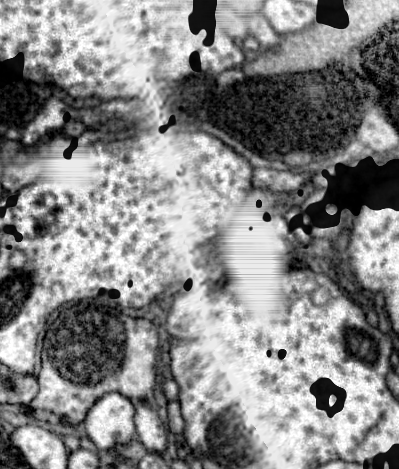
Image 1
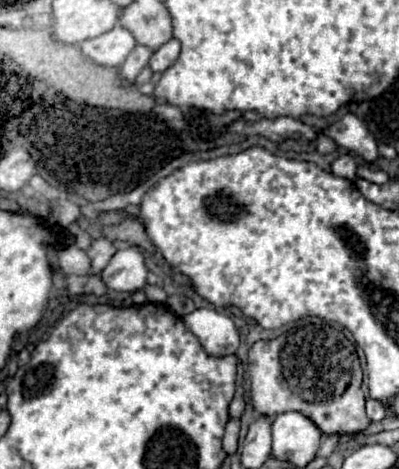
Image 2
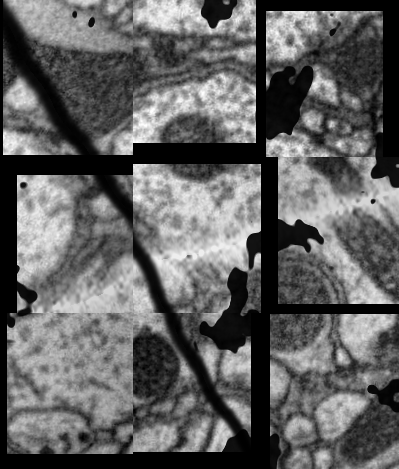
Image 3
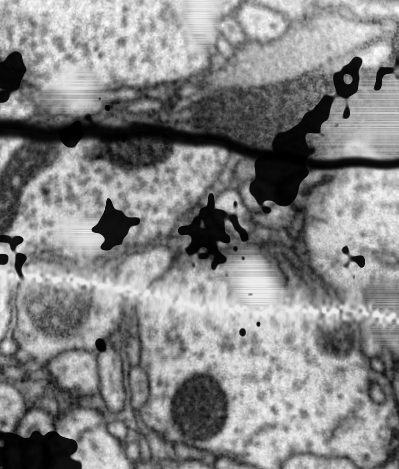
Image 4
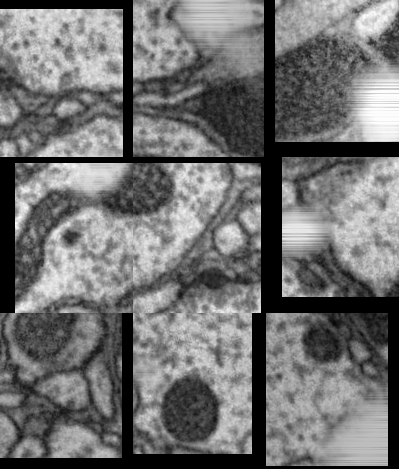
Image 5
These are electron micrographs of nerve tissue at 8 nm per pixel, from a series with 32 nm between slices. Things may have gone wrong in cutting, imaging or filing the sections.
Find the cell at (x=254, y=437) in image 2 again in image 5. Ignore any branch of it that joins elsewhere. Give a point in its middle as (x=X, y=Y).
(x=97, y=374)

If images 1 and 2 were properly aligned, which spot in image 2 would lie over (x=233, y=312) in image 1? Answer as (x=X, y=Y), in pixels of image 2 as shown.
(x=161, y=346)

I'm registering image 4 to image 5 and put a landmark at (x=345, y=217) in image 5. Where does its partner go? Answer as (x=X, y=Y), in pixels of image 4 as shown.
(x=320, y=220)

